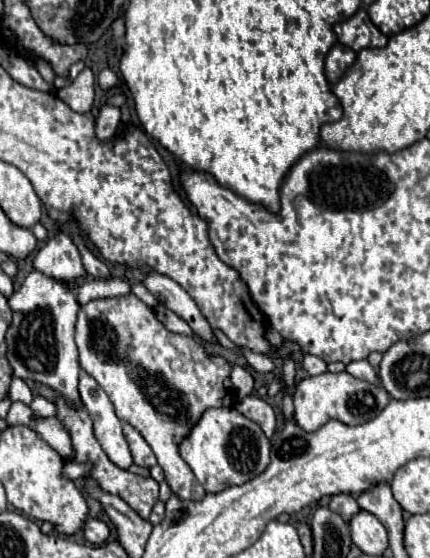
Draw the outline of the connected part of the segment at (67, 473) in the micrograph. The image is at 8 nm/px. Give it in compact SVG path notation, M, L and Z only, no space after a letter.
M65 461L65 467L63 467L63 477L75 481L75 479L81 479L87 471L89 471L91 465L81 465L81 463L69 463Z

